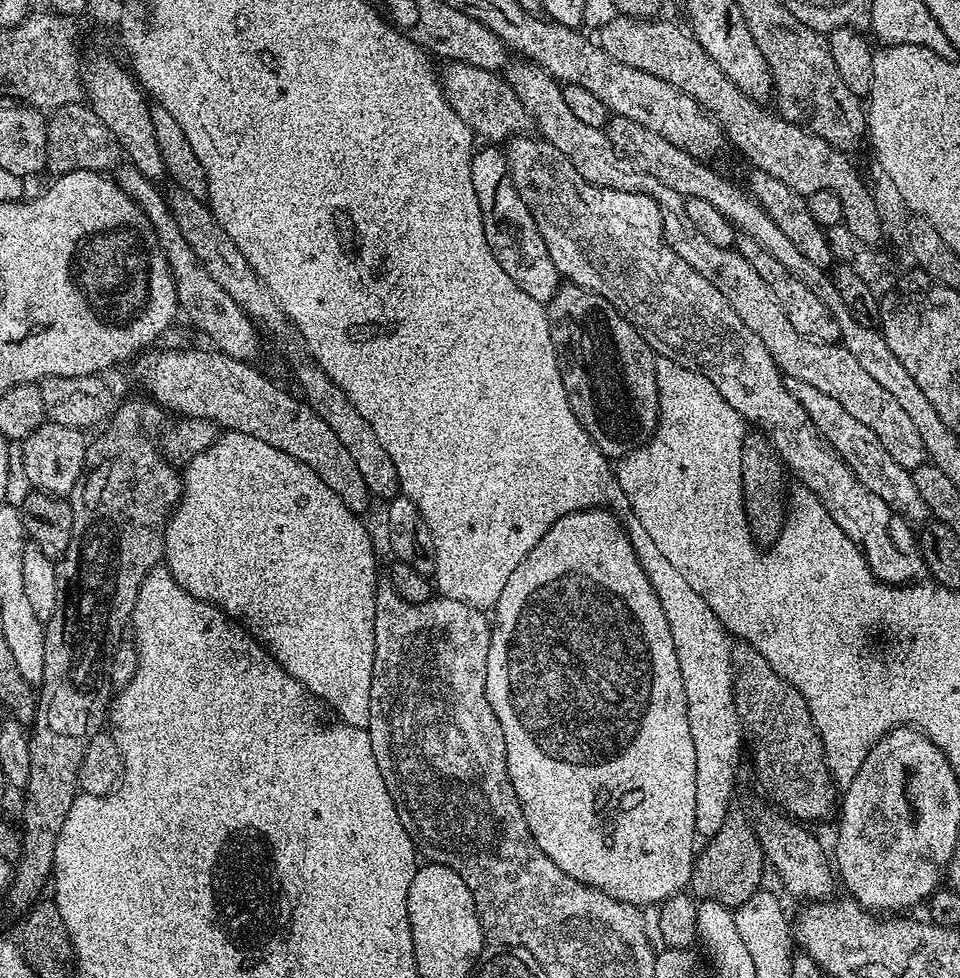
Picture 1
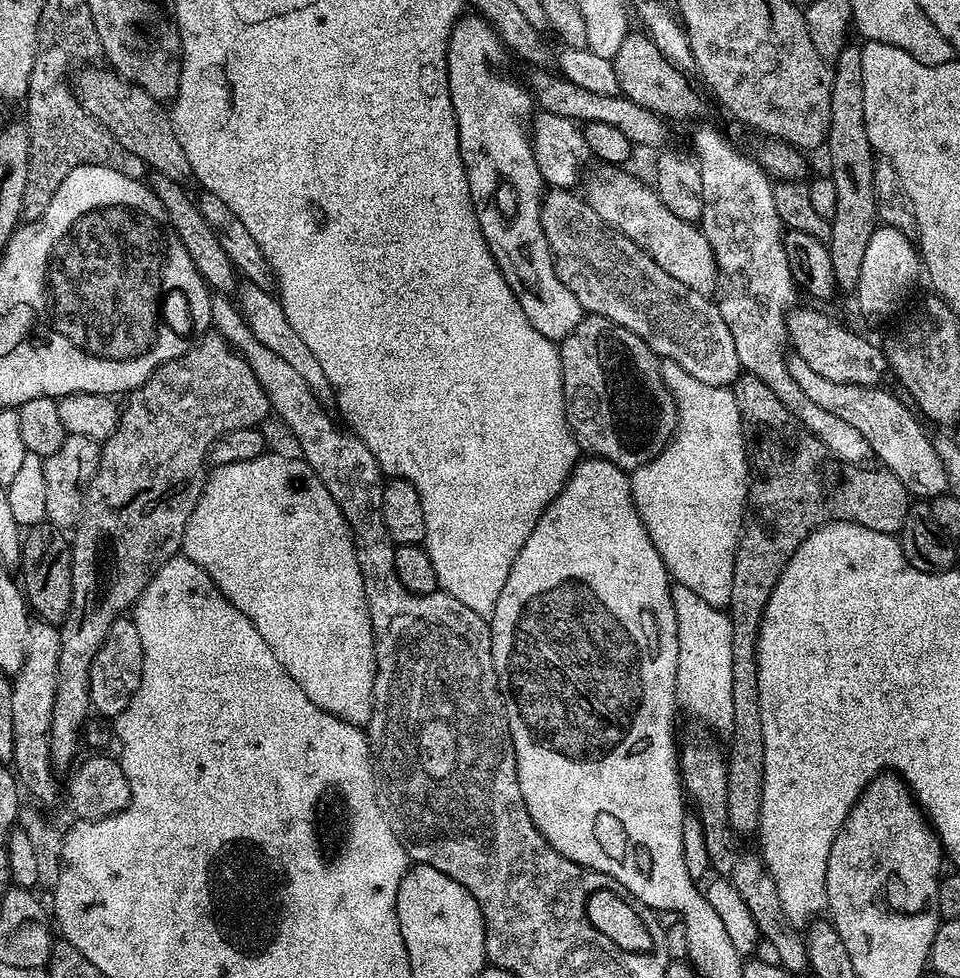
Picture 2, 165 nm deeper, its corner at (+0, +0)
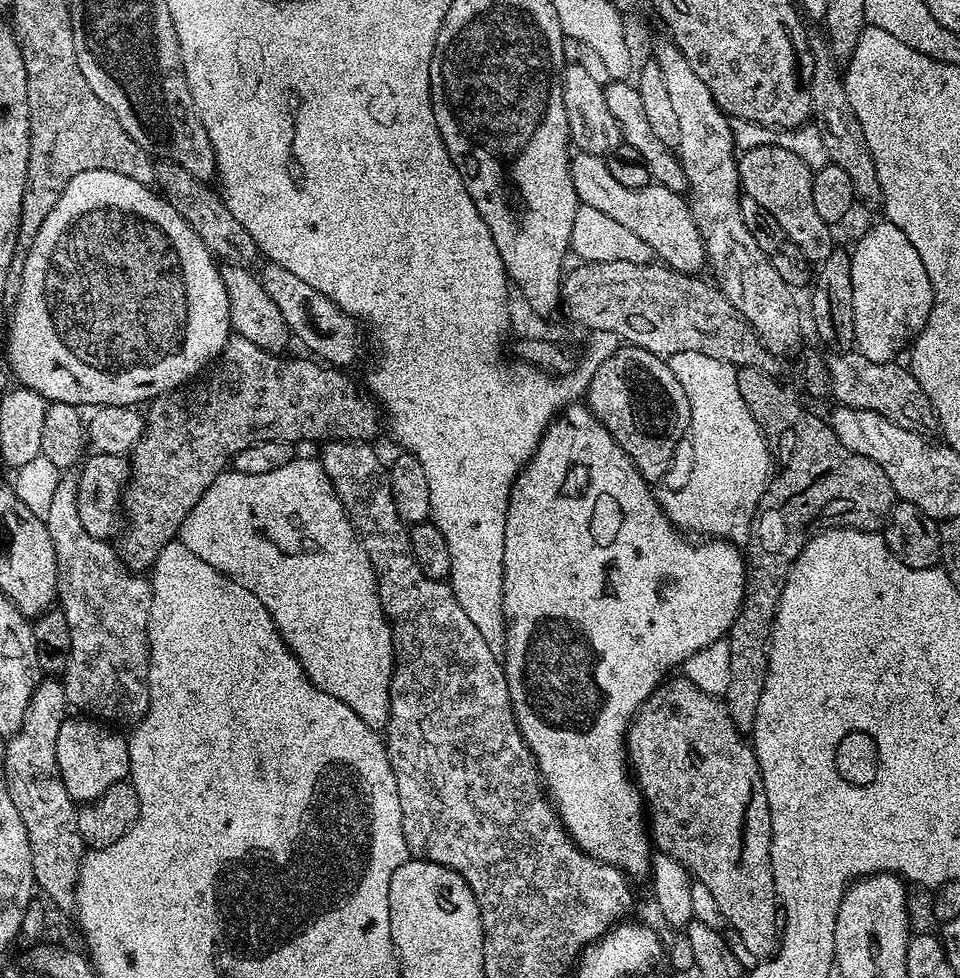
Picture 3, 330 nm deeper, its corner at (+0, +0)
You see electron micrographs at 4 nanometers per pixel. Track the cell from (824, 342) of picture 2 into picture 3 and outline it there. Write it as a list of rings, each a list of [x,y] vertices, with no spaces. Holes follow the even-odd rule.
[[[855,350],[837,351],[827,357],[826,363],[830,392],[833,397],[836,395],[837,405],[874,410],[882,414],[882,418],[890,418],[890,422],[921,434],[927,433],[927,428],[937,427],[936,411],[932,409],[930,398],[926,398],[922,386],[918,386],[914,374],[907,367],[899,368],[896,362],[870,362],[870,358]]]

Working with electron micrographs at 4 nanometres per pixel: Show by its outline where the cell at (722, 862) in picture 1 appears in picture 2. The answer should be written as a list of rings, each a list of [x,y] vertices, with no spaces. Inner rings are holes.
[[[744,372],[731,389],[740,407],[740,417],[751,427],[753,424],[764,428],[765,436],[750,452],[748,502],[726,609],[732,620],[734,642],[734,726],[730,733],[732,741],[726,749],[726,810],[728,825],[733,832],[743,834],[759,829],[762,814],[764,743],[756,647],[760,623],[774,586],[798,546],[825,524],[845,520],[875,532],[899,533],[906,522],[910,493],[900,479],[883,466],[868,468],[836,459],[819,438],[786,411],[774,390],[754,373]]]

